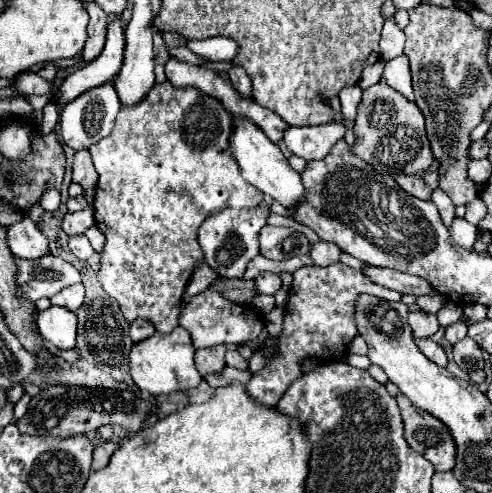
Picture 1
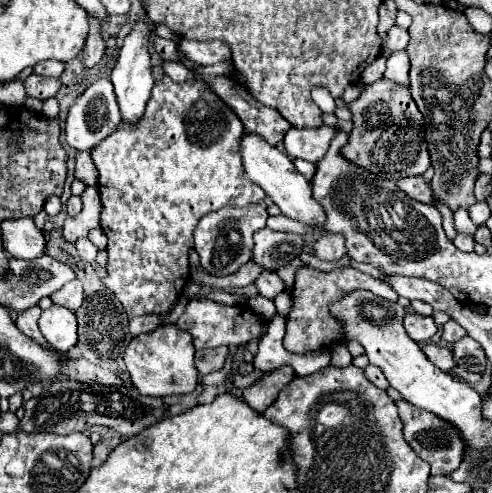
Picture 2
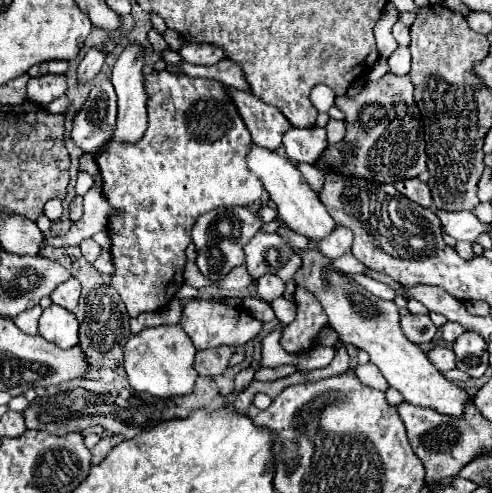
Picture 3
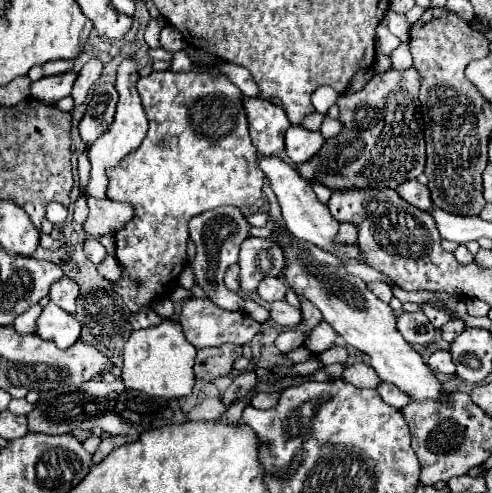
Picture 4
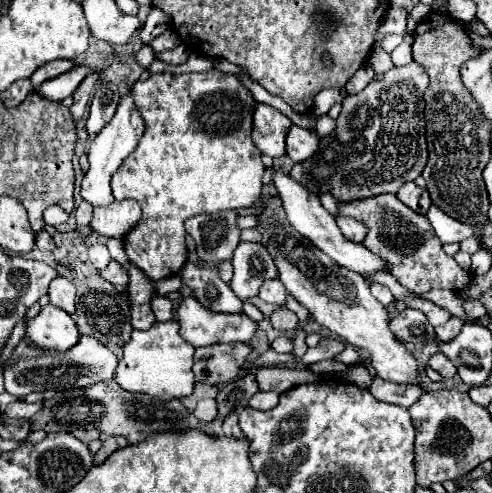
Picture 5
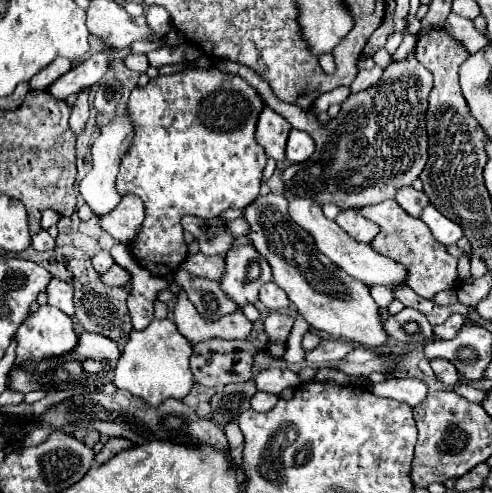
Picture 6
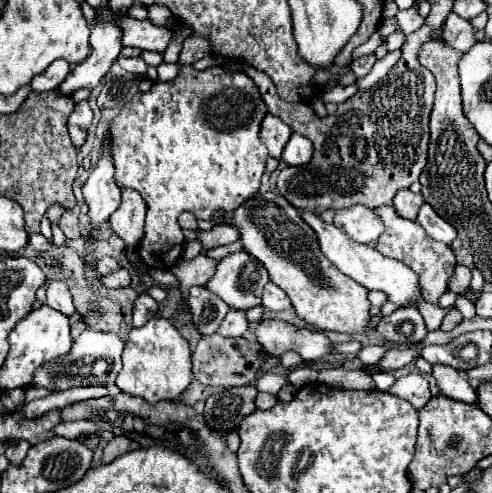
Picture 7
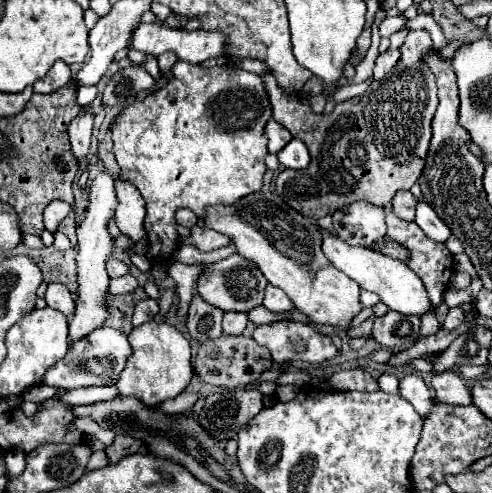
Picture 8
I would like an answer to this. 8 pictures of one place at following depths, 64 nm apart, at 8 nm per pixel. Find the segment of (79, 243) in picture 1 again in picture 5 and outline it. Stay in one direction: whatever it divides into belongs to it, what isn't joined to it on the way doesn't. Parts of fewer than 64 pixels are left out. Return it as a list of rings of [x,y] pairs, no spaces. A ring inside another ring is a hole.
[[[92,244],[92,246],[88,248],[88,256],[90,256],[90,262],[94,264],[94,268],[96,268],[98,272],[102,272],[102,270],[108,266],[108,262],[112,260],[110,254],[108,254],[108,248],[102,246],[102,244]]]

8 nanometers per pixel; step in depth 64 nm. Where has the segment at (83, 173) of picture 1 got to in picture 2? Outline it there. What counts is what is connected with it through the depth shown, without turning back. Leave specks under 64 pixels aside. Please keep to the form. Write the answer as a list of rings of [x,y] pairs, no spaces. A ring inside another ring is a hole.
[[[78,152],[76,156],[76,178],[84,180],[88,186],[94,186],[98,182],[98,172],[92,162],[90,152]]]

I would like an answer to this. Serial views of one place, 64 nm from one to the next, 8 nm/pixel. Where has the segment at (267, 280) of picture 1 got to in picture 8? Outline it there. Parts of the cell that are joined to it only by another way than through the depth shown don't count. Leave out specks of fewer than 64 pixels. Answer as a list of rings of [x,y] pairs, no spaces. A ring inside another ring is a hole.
[[[266,286],[266,294],[264,294],[264,306],[270,310],[270,312],[290,312],[294,310],[294,304],[292,300],[276,286]]]

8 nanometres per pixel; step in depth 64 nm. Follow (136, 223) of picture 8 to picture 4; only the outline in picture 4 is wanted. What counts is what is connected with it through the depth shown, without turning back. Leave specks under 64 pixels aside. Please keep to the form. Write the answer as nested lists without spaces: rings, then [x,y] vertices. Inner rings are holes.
[[[88,198],[88,206],[90,214],[84,222],[84,230],[90,236],[114,236],[114,232],[120,232],[120,228],[134,218],[134,206],[126,202]]]

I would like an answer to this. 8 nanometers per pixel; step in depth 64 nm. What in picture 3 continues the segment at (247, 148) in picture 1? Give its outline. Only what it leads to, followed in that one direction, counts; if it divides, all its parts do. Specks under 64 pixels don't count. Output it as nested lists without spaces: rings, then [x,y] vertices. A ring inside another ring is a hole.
[[[252,144],[250,156],[248,156],[248,168],[262,180],[264,190],[270,194],[272,202],[278,208],[278,214],[282,216],[282,220],[286,222],[286,226],[290,230],[294,230],[296,234],[302,234],[302,236],[306,236],[308,240],[314,240],[314,242],[320,242],[330,232],[334,232],[336,224],[334,224],[332,216],[328,214],[328,210],[320,202],[318,194],[308,186],[308,182],[304,180],[304,176],[296,168],[296,164],[292,164],[286,156]]]

